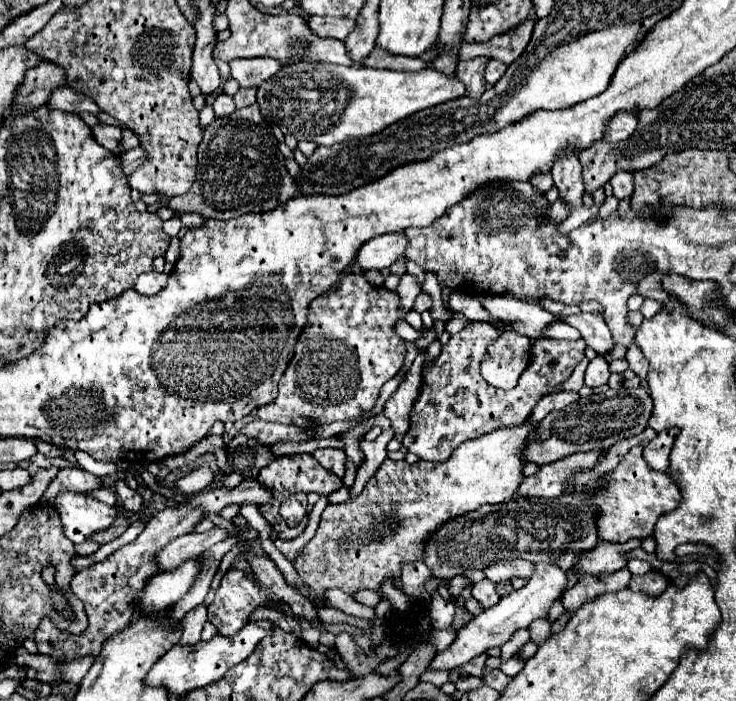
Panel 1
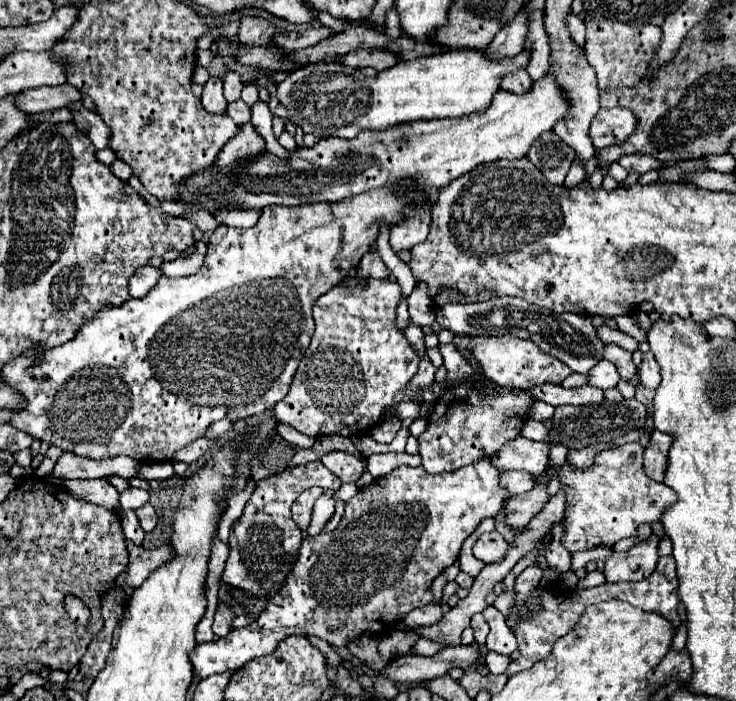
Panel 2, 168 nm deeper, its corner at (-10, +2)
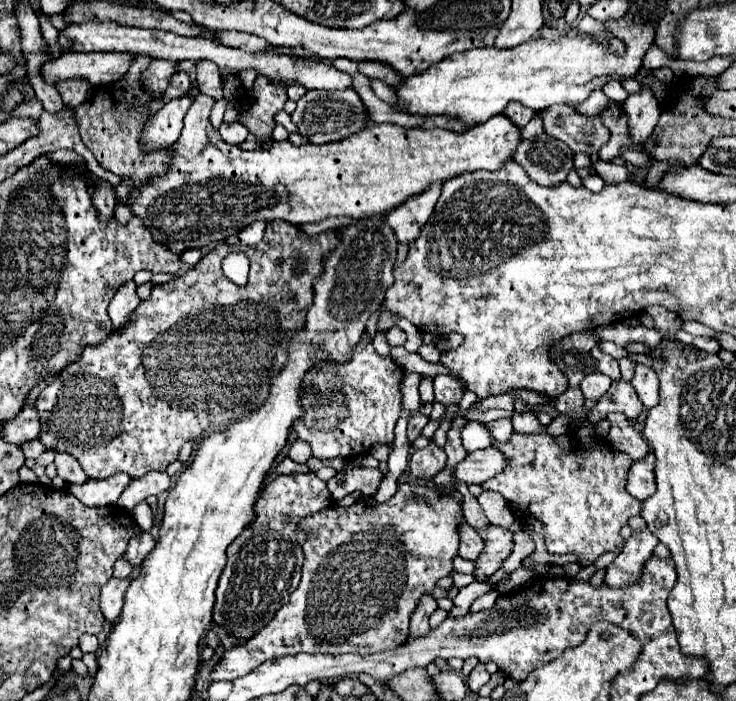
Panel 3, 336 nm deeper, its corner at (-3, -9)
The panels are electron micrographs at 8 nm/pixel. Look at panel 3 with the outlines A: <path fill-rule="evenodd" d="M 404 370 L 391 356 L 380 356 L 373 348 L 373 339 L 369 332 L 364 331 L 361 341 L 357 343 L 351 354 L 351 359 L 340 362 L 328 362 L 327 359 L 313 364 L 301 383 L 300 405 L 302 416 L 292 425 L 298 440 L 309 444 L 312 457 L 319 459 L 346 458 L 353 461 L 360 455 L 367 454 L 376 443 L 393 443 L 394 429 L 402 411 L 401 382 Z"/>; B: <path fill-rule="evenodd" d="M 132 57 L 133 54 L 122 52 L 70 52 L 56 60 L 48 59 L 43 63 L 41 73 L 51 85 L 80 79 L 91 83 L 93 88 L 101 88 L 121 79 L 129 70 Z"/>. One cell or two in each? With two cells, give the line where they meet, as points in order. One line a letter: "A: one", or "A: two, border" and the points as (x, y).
A: one
B: one

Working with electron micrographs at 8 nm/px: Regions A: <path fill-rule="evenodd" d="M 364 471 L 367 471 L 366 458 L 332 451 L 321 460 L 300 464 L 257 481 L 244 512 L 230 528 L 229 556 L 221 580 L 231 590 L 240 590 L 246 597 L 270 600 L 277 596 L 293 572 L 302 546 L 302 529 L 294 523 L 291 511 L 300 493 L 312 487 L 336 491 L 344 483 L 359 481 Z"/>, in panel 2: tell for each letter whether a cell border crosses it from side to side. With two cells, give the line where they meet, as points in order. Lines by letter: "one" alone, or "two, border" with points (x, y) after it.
A: two, border (321, 459), (332, 471), (342, 483)

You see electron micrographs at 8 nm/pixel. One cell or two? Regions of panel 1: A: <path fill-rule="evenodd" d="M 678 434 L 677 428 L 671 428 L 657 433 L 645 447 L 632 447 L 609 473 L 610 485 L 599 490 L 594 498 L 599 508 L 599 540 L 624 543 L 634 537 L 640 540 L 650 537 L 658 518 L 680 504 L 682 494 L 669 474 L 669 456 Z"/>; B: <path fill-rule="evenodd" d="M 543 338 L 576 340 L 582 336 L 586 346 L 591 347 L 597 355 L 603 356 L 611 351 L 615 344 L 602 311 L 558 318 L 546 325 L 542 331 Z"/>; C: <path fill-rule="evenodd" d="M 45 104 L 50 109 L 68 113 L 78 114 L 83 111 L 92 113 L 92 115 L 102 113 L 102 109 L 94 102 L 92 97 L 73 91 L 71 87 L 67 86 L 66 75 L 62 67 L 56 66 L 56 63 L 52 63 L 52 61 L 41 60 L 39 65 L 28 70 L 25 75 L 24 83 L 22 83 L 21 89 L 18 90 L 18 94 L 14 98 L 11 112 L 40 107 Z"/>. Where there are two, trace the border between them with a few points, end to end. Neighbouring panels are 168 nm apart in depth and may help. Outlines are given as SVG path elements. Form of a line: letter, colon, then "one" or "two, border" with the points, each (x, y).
A: two, border (643, 447), (643, 460), (654, 470), (668, 473)
B: two, border (560, 318), (571, 325), (581, 335)
C: two, border (66, 86), (60, 86), (56, 89), (47, 99), (47, 103)

